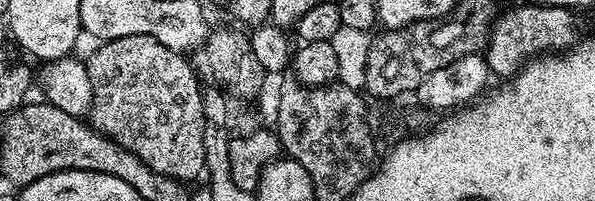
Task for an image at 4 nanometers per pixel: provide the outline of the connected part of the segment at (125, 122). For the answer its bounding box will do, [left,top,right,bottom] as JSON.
[86,35,205,181]

